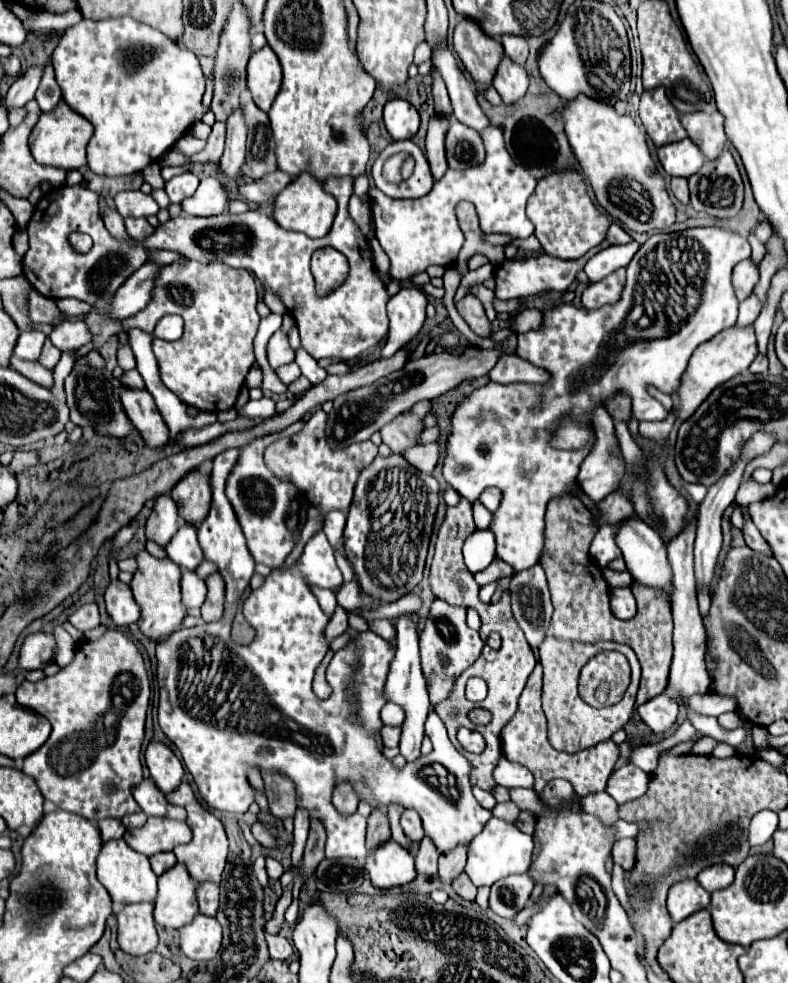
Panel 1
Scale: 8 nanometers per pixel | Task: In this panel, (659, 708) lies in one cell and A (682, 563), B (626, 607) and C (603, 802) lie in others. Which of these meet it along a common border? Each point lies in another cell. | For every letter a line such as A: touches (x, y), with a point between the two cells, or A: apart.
A: touches (671, 698)
B: apart
C: apart

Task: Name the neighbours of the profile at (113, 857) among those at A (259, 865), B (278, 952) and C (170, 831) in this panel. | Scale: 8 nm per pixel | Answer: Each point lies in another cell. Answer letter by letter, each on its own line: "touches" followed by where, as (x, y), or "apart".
A: apart
B: apart
C: touches (133, 848)

